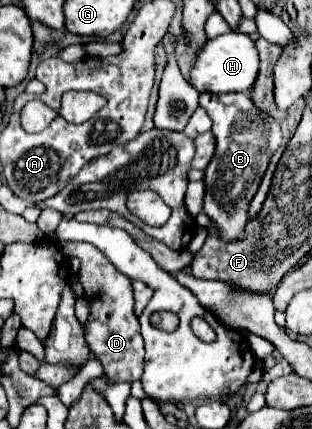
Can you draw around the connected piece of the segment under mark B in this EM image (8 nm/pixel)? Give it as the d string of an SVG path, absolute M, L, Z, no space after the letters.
M202 93L200 107L212 119L212 133L216 137L216 153L204 177L204 213L210 217L212 227L218 227L226 239L242 237L242 227L248 221L248 203L262 181L272 153L282 141L280 123L258 111L248 95L240 93Z

